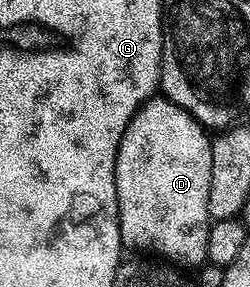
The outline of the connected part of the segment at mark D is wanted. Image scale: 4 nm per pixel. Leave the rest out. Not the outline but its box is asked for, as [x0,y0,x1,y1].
[114,96,212,268]

